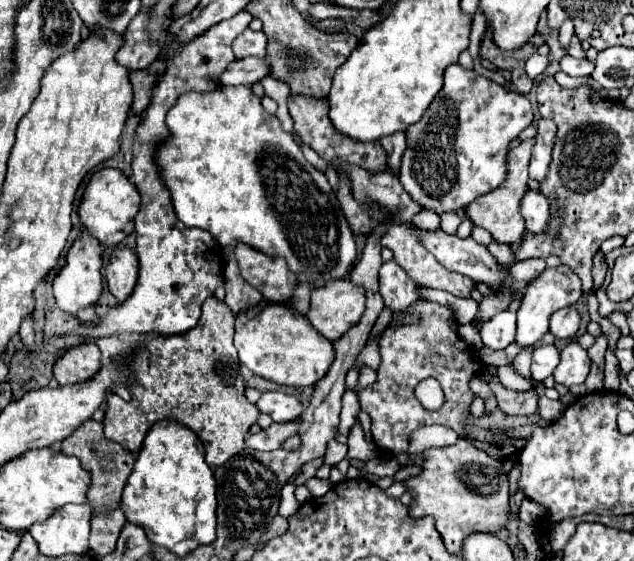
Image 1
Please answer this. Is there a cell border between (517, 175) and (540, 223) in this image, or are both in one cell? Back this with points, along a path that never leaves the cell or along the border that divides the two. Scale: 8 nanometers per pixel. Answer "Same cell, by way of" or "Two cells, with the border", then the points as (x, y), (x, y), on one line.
Two cells, with the border (525, 229), (525, 222), (524, 218), (522, 218), (522, 215), (520, 214), (519, 205), (522, 201), (522, 196), (524, 196), (524, 194), (529, 189)

